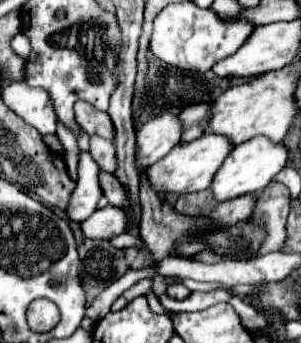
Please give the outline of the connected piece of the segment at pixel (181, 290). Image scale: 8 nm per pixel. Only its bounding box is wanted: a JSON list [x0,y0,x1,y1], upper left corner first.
[166,283,190,299]

